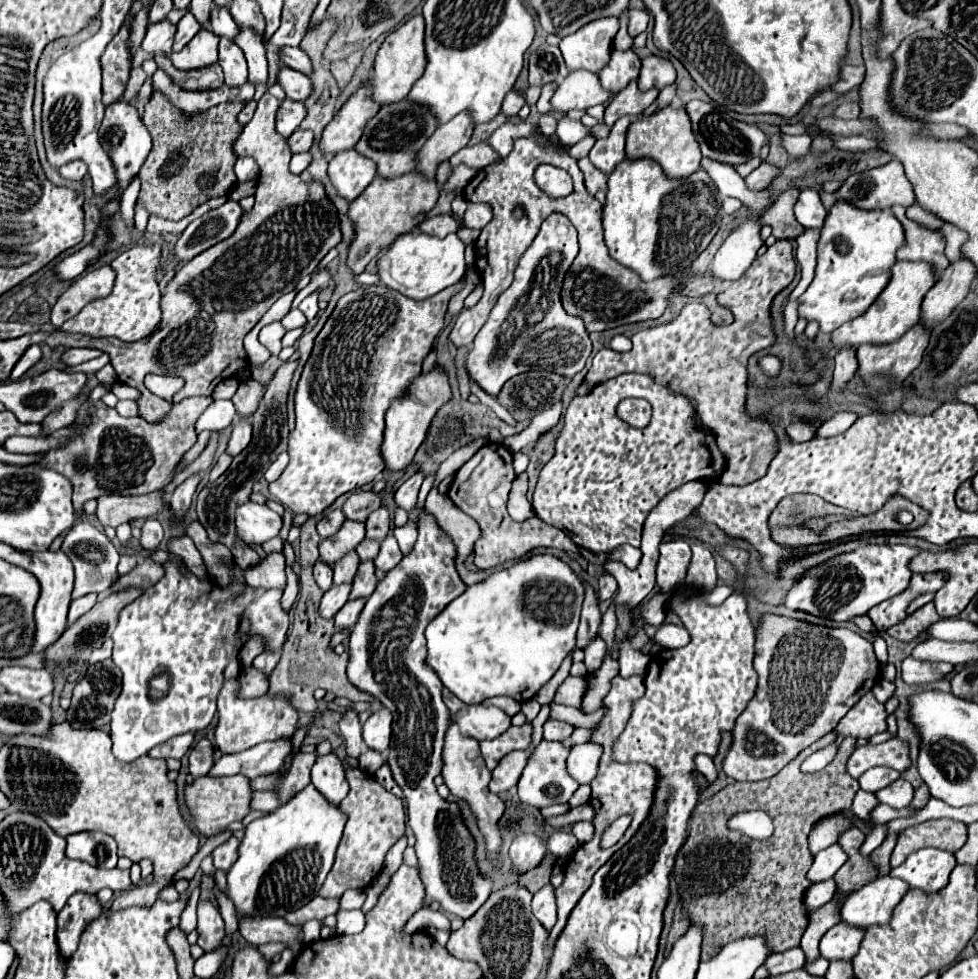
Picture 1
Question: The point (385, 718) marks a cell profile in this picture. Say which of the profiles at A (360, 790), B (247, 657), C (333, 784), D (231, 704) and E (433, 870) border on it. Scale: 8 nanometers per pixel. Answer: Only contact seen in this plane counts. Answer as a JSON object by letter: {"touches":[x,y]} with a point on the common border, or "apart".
{"A":"apart","B":"apart","C":"apart","D":"apart","E":{"touches":[391,727]}}

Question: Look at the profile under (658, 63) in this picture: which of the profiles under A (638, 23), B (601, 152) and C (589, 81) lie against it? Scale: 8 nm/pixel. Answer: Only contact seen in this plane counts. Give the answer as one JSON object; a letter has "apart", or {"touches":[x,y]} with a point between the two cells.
{"A":"apart","B":"apart","C":"apart"}

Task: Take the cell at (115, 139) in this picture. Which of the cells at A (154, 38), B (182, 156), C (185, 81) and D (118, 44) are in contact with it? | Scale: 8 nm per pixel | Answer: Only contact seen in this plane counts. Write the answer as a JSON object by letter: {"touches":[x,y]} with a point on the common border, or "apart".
{"A":"apart","B":{"touches":[151,140]},"C":"apart","D":{"touches":[113,101]}}

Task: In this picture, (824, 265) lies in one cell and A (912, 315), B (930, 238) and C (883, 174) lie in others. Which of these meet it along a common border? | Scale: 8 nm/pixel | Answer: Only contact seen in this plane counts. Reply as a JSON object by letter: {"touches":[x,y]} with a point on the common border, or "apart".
{"A":{"touches":[871,303]},"B":{"touches":[903,231]},"C":{"touches":[861,208]}}

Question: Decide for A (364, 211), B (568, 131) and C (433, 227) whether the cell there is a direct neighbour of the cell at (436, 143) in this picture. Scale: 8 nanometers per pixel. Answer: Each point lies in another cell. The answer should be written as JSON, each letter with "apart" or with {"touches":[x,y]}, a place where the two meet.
{"A":{"touches":[424,175]},"B":"apart","C":"apart"}

